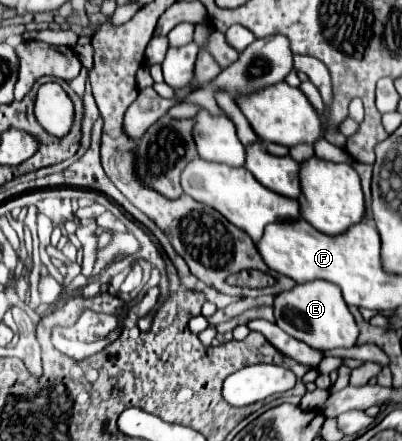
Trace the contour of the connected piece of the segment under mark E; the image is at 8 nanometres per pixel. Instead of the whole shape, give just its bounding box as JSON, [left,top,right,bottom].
[274,281,360,349]

